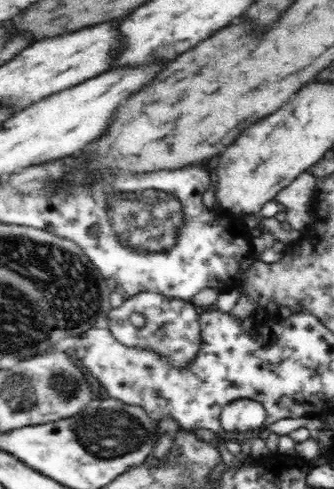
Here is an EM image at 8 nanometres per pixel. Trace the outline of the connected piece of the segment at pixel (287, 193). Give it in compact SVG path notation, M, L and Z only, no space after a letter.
M307 170L275 195L274 200L286 206L285 220L292 229L303 232L309 227L311 215L307 206L316 194L316 186L316 178Z

